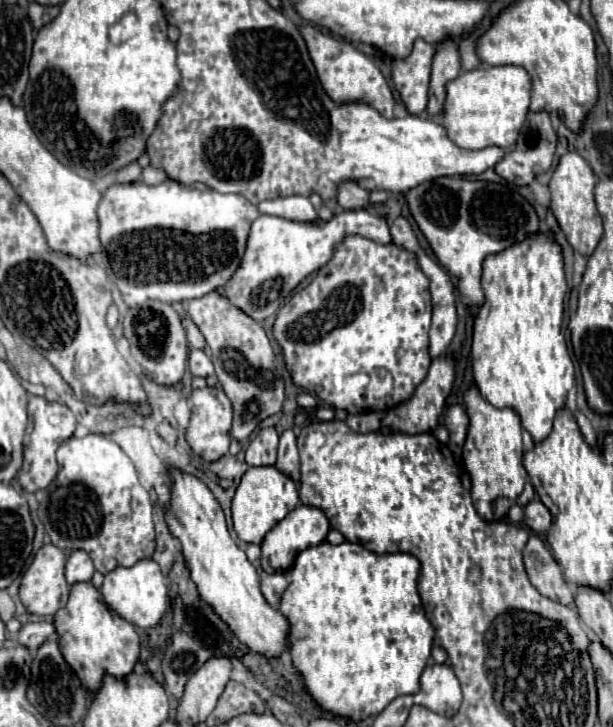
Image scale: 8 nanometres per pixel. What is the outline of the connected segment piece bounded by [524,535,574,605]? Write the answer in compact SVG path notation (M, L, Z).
M532 535L524 549L524 567L530 583L548 599L568 605L574 601L574 587L562 577L560 565L554 561L540 537Z

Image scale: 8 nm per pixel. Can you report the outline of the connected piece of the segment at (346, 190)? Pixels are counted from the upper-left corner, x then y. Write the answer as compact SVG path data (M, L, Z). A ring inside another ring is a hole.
M342 181L338 185L336 199L344 209L360 209L368 205L368 193L362 189L354 189L354 187L358 187L354 185L354 181Z

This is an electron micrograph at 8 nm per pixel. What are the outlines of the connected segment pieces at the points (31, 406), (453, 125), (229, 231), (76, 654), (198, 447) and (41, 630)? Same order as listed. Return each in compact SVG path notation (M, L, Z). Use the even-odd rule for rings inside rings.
M32 397L28 403L28 421L30 429L24 441L24 465L18 473L18 481L24 491L36 493L40 489L46 489L58 475L58 463L56 463L56 449L74 435L76 431L76 417L74 413L62 405L46 401L44 397Z
M500 65L466 71L446 85L442 125L448 137L462 149L484 149L490 145L502 149L512 147L530 111L530 91L532 79L524 67Z
M172 179L152 187L142 183L112 185L98 207L102 253L96 255L96 261L102 263L108 277L116 283L128 307L142 305L148 299L176 303L204 297L224 287L234 277L234 271L238 271L246 251L248 229L256 217L258 209L242 195L218 193L204 185L188 189Z
M76 583L70 589L66 607L62 607L54 617L62 655L78 675L82 687L92 693L102 687L104 675L124 679L134 671L134 665L140 659L140 637L136 629L108 609L100 597L100 591L96 591L92 583Z
M218 387L194 389L188 397L188 405L192 407L192 417L186 427L186 441L192 451L204 461L218 461L228 453L230 447L230 431L232 431L232 403L226 393Z
M38 621L38 623L26 623L22 625L22 629L18 631L18 641L30 649L30 653L34 653L50 635L54 633L54 625L46 623L46 621Z

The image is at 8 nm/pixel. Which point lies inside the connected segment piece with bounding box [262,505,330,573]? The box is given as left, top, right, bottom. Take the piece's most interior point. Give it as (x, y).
(304, 527)

